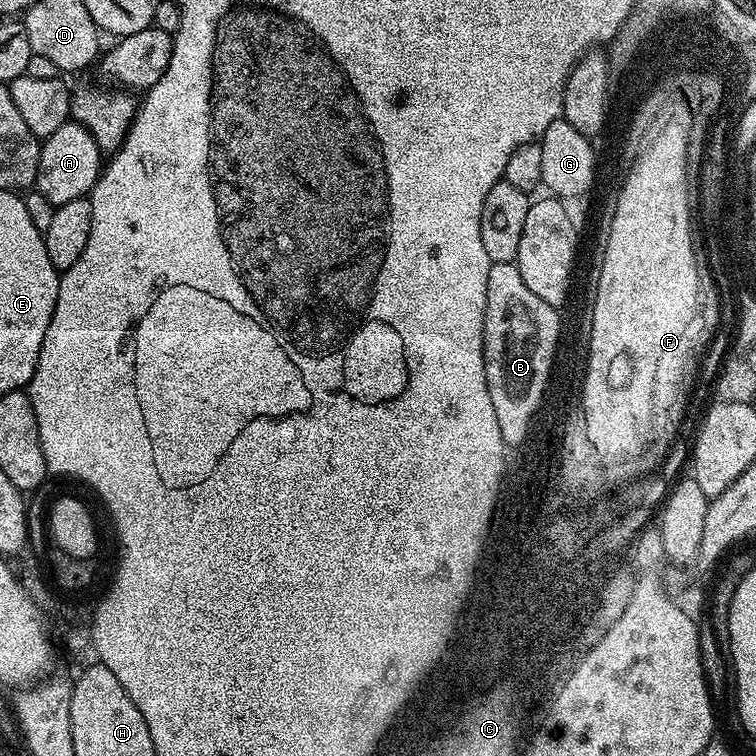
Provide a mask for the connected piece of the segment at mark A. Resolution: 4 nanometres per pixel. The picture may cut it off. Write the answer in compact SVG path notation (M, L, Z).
M69 122L58 126L54 134L43 137L34 188L54 205L82 200L91 193L92 187L100 178L101 171L102 153L98 142L88 128Z

